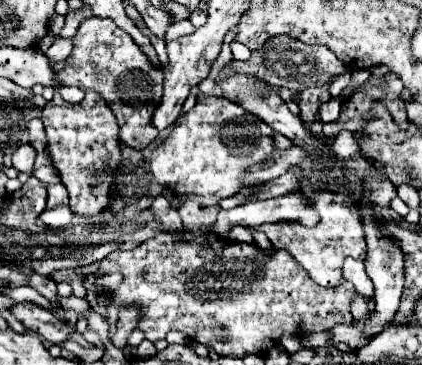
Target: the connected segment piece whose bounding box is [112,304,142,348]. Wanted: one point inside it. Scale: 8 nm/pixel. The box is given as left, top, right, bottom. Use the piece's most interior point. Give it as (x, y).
(128, 317)

